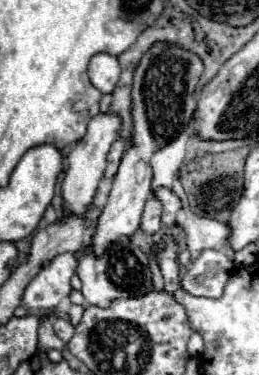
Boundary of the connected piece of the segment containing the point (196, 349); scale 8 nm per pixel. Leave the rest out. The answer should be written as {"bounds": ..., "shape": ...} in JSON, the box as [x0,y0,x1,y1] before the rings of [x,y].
{"bounds":[188,332,204,357],"shape":[[[193,332],[188,342],[188,353],[191,357],[201,355],[204,350],[204,342],[202,335],[198,332]]]}

